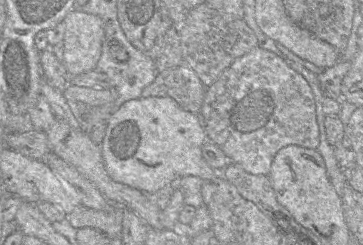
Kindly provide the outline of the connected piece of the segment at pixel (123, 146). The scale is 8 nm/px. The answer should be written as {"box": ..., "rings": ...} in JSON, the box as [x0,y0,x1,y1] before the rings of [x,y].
{"box":[100,96,221,193],"rings":[[[150,96],[126,101],[110,115],[100,147],[106,170],[114,181],[151,193],[175,184],[179,178],[187,175],[197,176],[203,181],[217,178],[221,171],[210,167],[202,156],[202,145],[206,140],[205,127],[199,114],[184,110],[171,97]]]}

